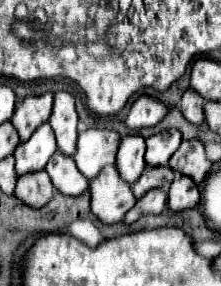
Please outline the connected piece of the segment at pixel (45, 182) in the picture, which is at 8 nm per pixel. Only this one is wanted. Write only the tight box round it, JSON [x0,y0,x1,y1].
[16,171,54,207]

